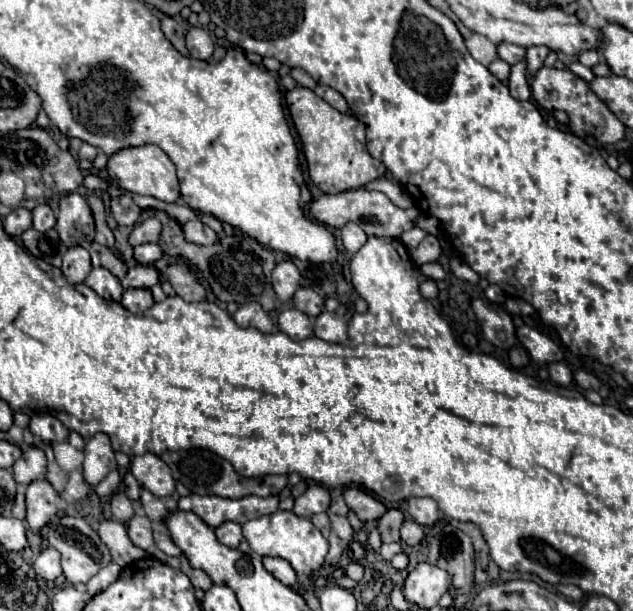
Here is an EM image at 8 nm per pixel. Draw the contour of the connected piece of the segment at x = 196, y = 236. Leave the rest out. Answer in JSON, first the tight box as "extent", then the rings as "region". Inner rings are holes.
{"extent":[183,220,217,246],"region":[[[191,220],[183,226],[183,234],[187,238],[187,242],[193,244],[203,244],[203,246],[211,246],[217,240],[217,234],[205,226],[201,220]]]}

